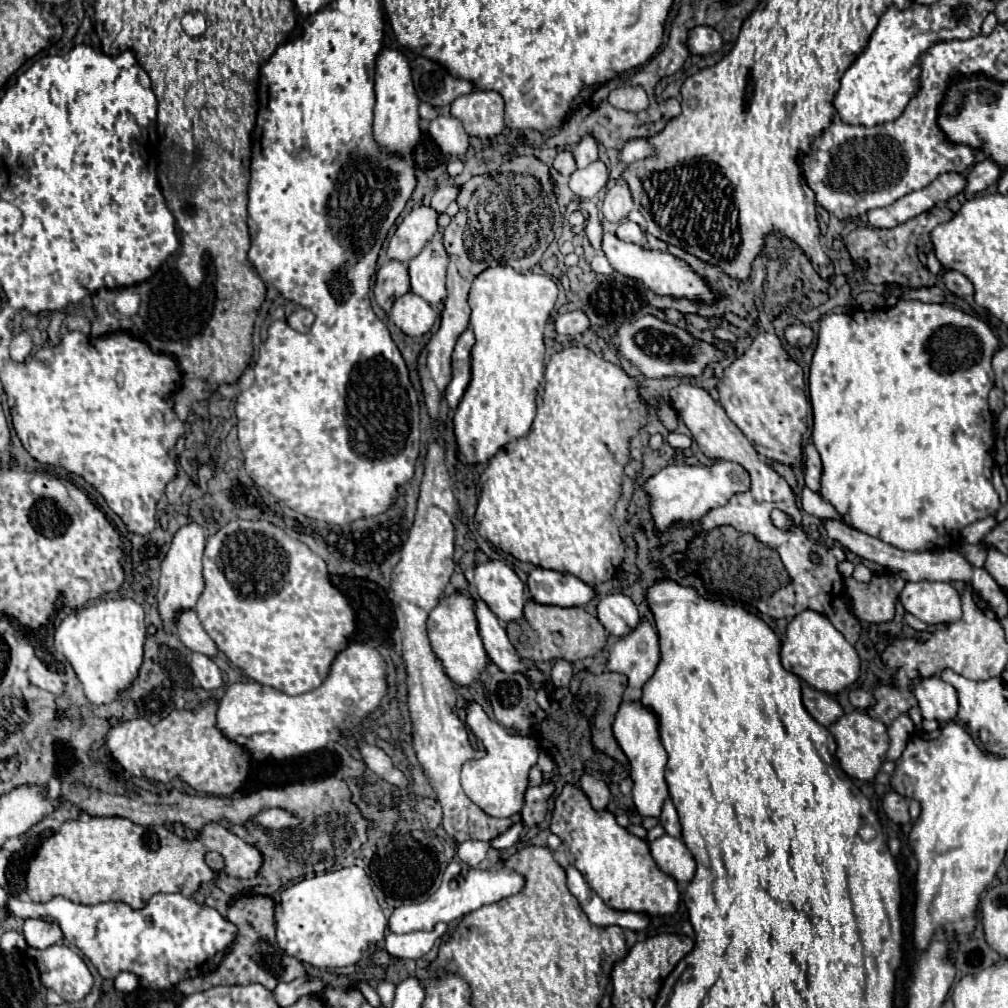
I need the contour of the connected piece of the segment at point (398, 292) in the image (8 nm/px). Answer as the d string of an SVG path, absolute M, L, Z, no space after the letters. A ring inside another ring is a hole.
M391 260L383 268L377 270L373 296L375 296L375 302L385 312L391 312L393 302L407 292L409 292L409 274L407 274L407 266L403 262Z

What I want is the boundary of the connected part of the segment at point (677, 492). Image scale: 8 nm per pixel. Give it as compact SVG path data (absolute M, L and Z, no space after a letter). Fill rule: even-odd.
M717 460L711 466L701 464L673 464L663 468L657 476L653 476L645 490L651 498L651 514L657 530L669 530L677 520L699 520L711 508L727 504L733 494L747 492L751 486L749 474L741 464L729 460Z

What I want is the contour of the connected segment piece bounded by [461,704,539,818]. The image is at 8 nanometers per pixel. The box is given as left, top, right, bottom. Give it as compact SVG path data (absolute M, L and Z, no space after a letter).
M471 704L467 708L467 726L473 734L485 744L487 756L481 760L469 760L461 770L461 786L471 802L475 802L483 812L495 818L507 818L515 812L523 810L525 790L527 790L527 774L535 764L539 754L539 744L533 738L513 736L495 720L491 720L479 704Z

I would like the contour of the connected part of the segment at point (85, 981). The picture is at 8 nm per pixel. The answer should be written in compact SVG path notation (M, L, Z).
M53 944L51 948L27 948L35 966L39 968L41 982L53 988L63 1000L77 1002L91 992L93 976L81 956L65 944Z

